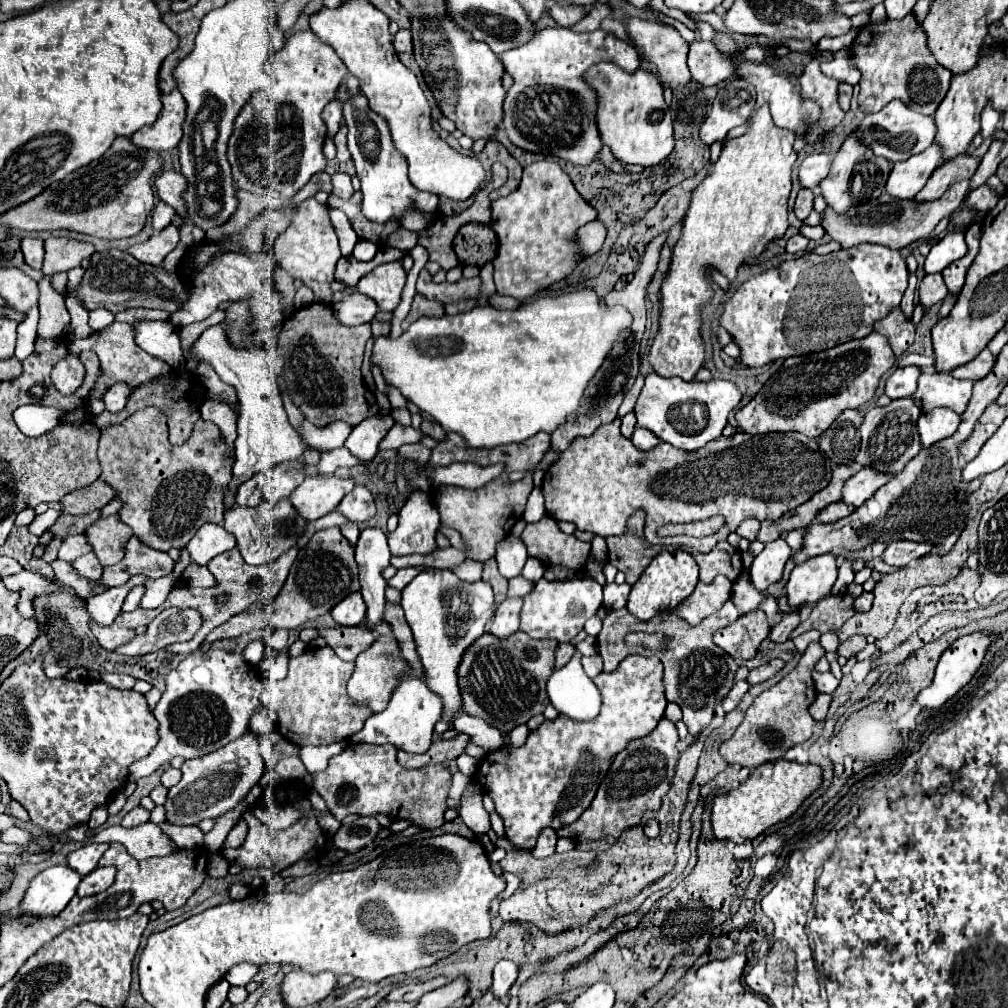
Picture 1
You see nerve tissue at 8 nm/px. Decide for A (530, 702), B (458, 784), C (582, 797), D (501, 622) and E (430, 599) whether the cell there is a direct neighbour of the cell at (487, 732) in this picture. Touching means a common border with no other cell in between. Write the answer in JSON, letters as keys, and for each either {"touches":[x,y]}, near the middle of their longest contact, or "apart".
{"A":{"touches":[484,719]},"B":"apart","C":{"touches":[499,747]},"D":"apart","E":{"touches":[454,719]}}

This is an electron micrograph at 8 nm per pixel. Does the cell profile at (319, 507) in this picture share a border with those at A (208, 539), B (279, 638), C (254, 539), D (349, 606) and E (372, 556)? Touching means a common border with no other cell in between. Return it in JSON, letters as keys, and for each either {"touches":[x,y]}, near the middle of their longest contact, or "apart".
{"A":"apart","B":"apart","C":{"touches":[297,511]},"D":"apart","E":"apart"}

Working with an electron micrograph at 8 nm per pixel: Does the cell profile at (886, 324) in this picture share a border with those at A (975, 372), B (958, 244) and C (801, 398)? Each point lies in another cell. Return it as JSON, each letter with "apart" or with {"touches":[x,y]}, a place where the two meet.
{"A":"apart","B":"apart","C":{"touches":[887,342]}}

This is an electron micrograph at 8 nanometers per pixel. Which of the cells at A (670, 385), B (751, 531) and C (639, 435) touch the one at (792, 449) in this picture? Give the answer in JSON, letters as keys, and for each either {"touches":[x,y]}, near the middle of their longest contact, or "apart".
{"A":{"touches":[688,450]},"B":{"touches":[746,519]},"C":{"touches":[643,449]}}

